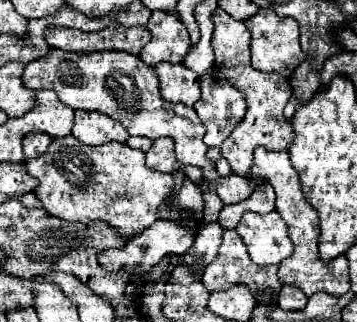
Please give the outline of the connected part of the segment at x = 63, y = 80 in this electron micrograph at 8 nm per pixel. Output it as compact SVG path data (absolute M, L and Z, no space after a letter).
M54 48L48 56L30 62L20 78L30 90L54 90L58 100L74 110L96 110L118 120L130 136L146 136L152 140L162 136L172 138L176 160L184 166L200 168L204 172L204 178L216 184L216 192L220 194L224 204L238 204L250 198L252 188L246 176L238 176L234 172L226 178L218 176L216 164L206 158L208 146L202 142L206 130L204 124L198 122L194 108L164 102L154 68L140 62L140 58L132 58L132 54L112 50L96 54L76 54Z

